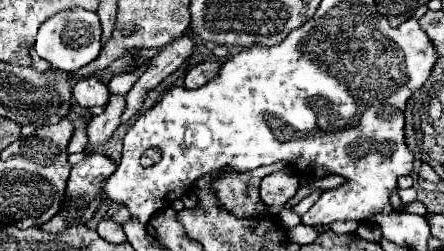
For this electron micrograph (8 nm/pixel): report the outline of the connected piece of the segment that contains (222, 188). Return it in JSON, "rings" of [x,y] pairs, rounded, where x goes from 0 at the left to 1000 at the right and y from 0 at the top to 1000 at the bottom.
{"rings":[[[626,645],[590,661],[561,685],[545,693],[518,693],[500,717],[486,717],[482,733],[482,765],[491,765],[491,797],[505,829],[514,829],[527,861],[577,861],[590,845],[604,845],[604,829],[595,829],[590,797],[586,797],[583,741],[590,709],[626,677],[653,669],[653,653],[644,645]]]}

